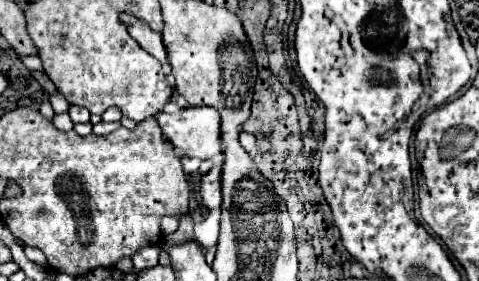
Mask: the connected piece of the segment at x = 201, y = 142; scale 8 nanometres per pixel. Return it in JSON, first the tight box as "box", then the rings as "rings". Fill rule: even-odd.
{"box":[156,106,220,158],"rings":[[[188,106],[174,114],[156,114],[166,140],[190,158],[214,158],[220,146],[220,114],[208,106]]]}

